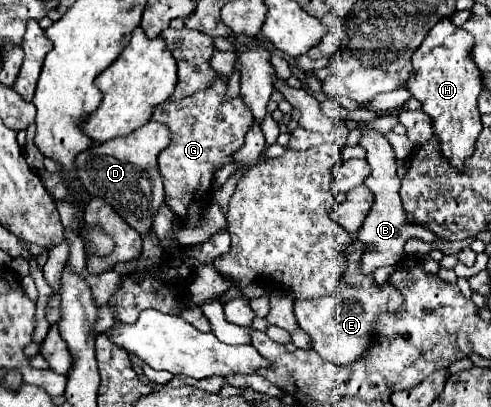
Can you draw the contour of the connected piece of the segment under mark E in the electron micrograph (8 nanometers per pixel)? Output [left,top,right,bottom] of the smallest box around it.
[294,240,404,366]

